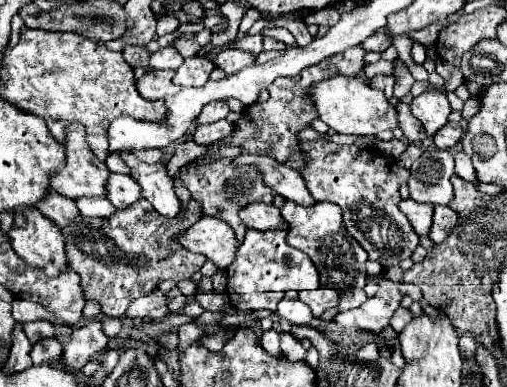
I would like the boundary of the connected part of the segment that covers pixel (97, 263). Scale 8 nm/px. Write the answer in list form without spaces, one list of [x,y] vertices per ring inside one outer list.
[[[145,198],[135,202],[133,208],[117,210],[111,218],[77,216],[67,228],[63,228],[63,234],[67,238],[69,266],[81,276],[87,302],[99,302],[101,312],[107,316],[123,316],[127,302],[153,292],[159,282],[179,282],[199,272],[207,258],[181,248],[181,244],[173,238],[177,232],[187,230],[193,224],[191,218],[201,218],[201,206],[195,200],[189,202],[189,208],[181,220],[157,216]]]

